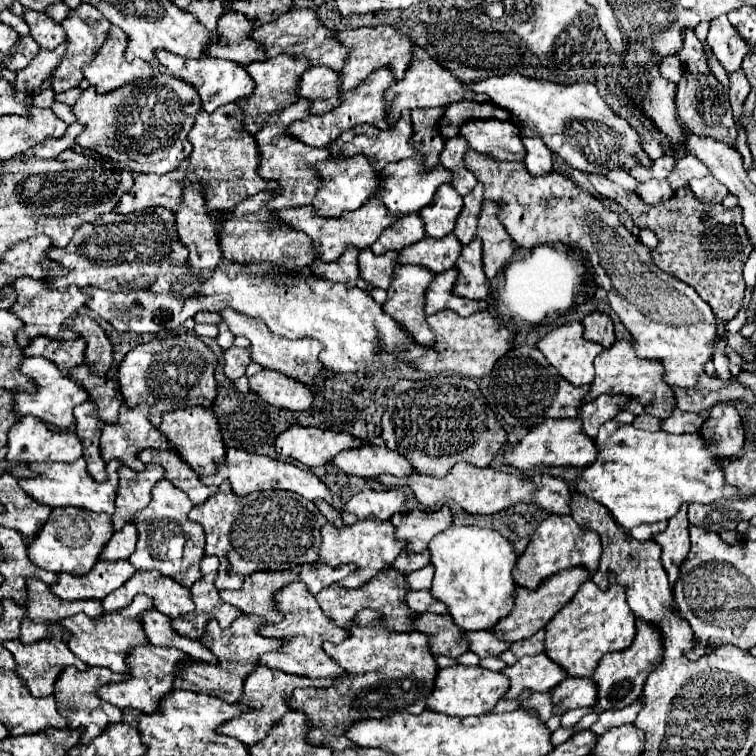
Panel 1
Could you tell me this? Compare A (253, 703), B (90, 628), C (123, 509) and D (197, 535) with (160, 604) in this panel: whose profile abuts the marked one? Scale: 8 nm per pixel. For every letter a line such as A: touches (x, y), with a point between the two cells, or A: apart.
A: apart
B: touches (131, 602)
C: apart
D: touches (164, 575)

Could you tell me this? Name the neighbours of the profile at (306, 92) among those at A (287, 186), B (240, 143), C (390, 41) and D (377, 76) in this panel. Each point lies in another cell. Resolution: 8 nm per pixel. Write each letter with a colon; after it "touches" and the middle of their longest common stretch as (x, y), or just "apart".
A: touches (310, 103)
B: apart
C: touches (340, 82)
D: touches (330, 109)

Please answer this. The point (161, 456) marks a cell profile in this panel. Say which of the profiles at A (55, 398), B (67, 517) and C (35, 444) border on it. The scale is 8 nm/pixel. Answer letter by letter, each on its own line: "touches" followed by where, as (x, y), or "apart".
A: apart
B: apart
C: apart

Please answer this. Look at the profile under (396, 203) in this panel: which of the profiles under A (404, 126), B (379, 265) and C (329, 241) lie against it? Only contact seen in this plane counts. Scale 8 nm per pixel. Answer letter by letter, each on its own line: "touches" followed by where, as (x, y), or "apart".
A: touches (397, 161)
B: apart
C: touches (384, 206)

